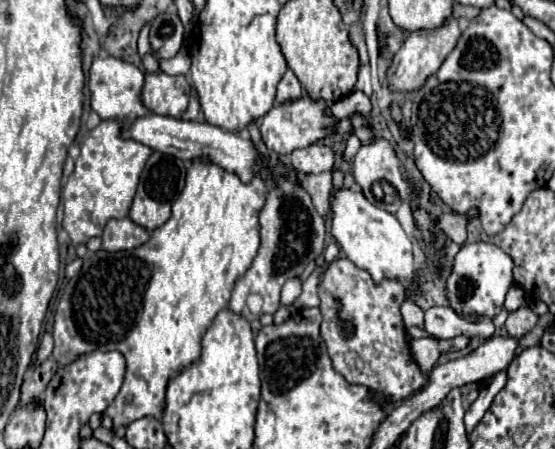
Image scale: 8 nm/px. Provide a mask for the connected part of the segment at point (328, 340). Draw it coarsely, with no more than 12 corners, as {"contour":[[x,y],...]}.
{"contour":[[336,259],[318,285],[322,339],[348,383],[404,401],[412,363],[398,281]]}

